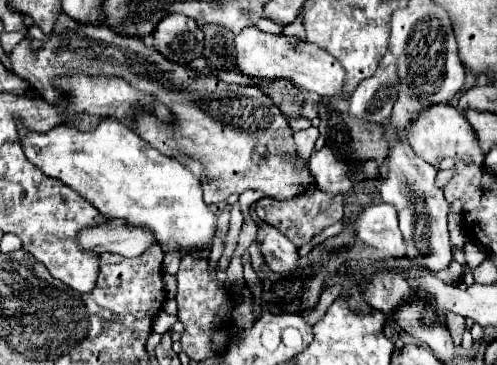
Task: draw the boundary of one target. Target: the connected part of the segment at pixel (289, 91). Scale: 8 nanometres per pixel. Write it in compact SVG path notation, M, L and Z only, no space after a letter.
M253 78L255 86L261 88L273 104L289 118L301 118L301 108L303 108L303 88L293 84L289 78Z

